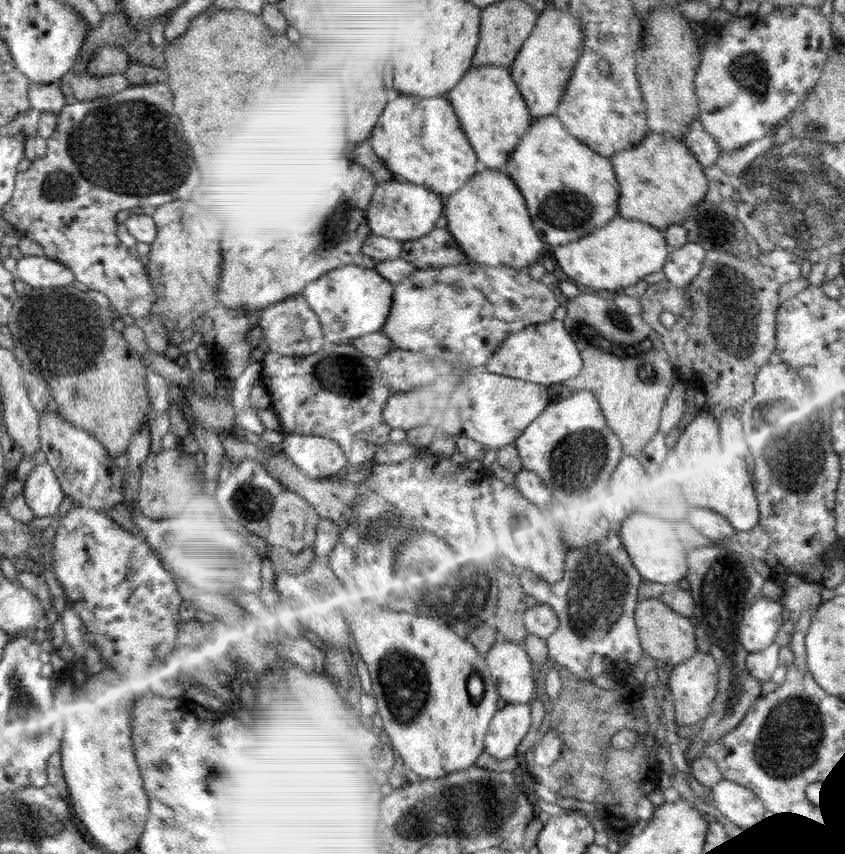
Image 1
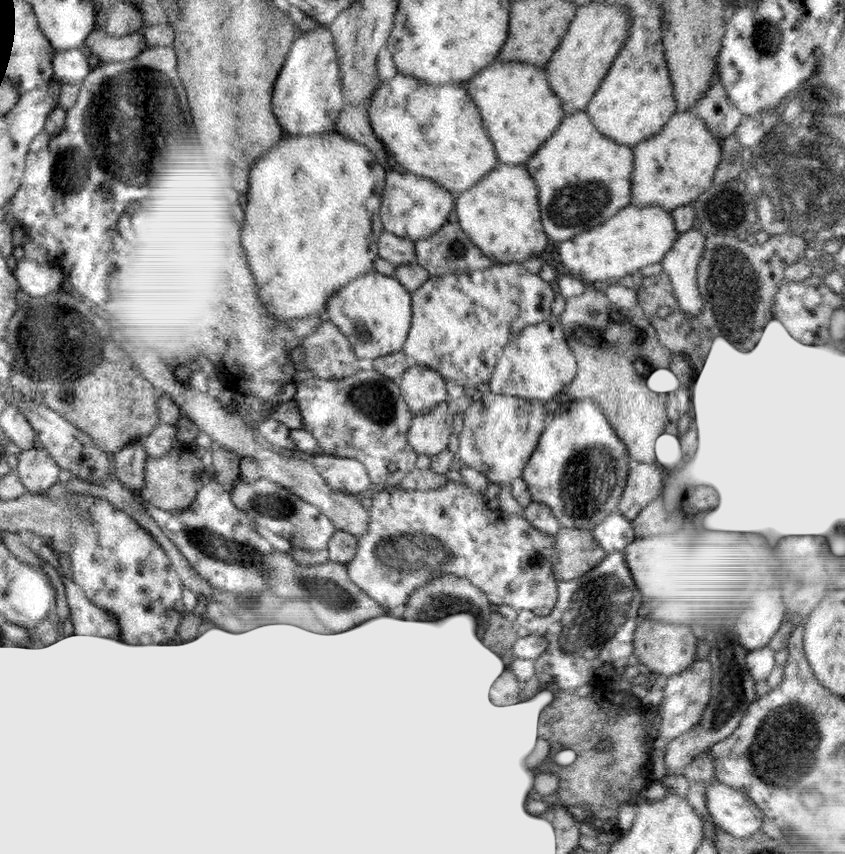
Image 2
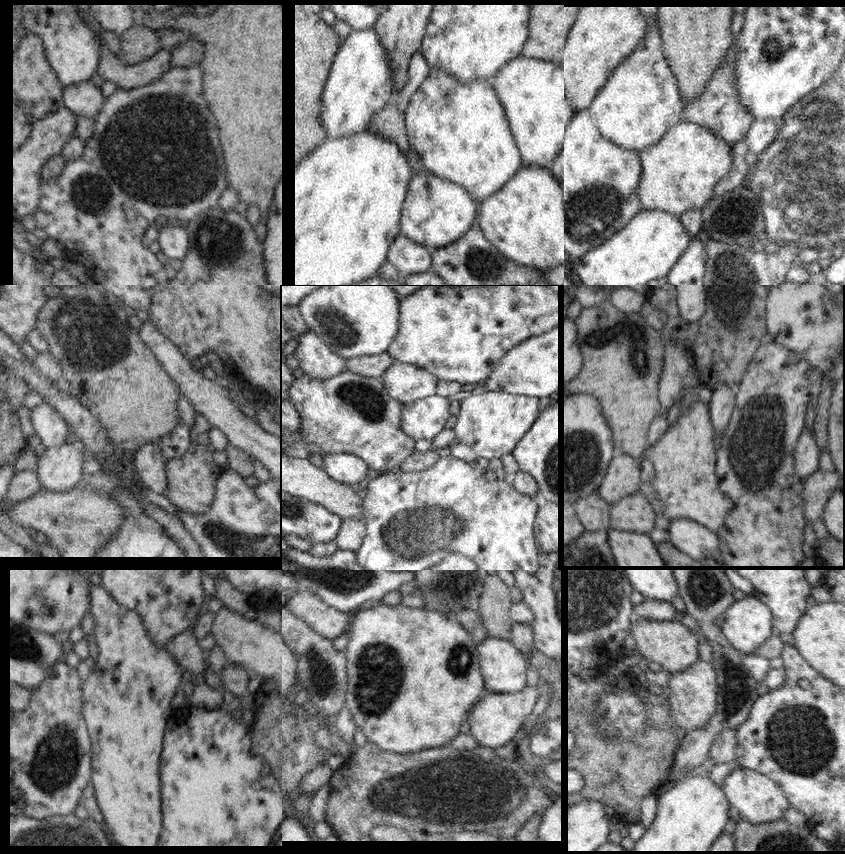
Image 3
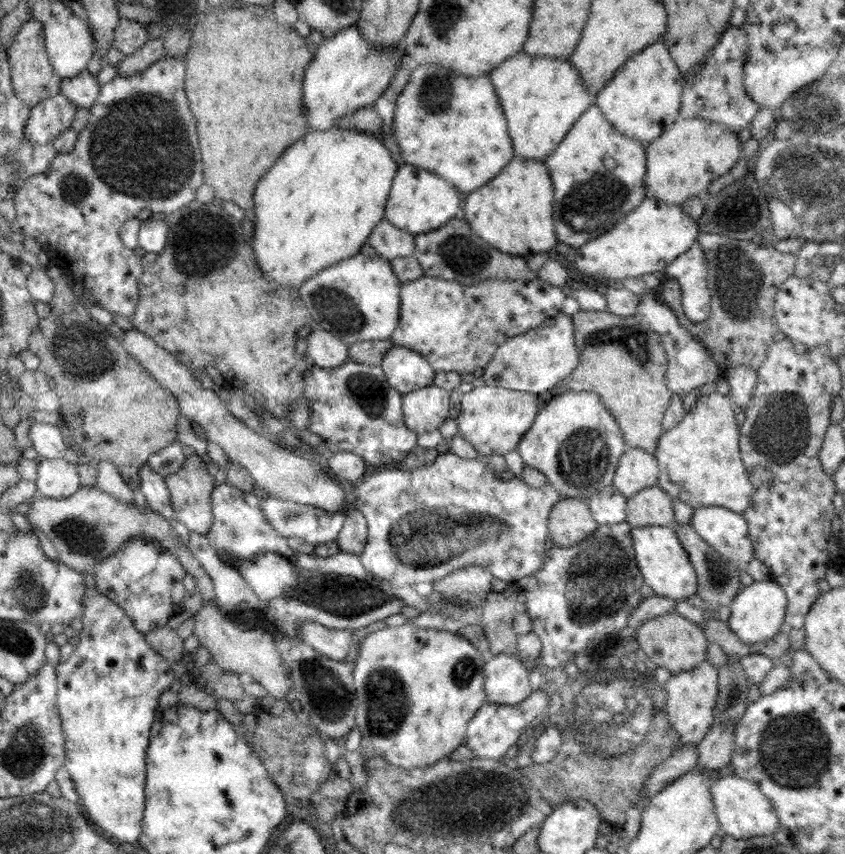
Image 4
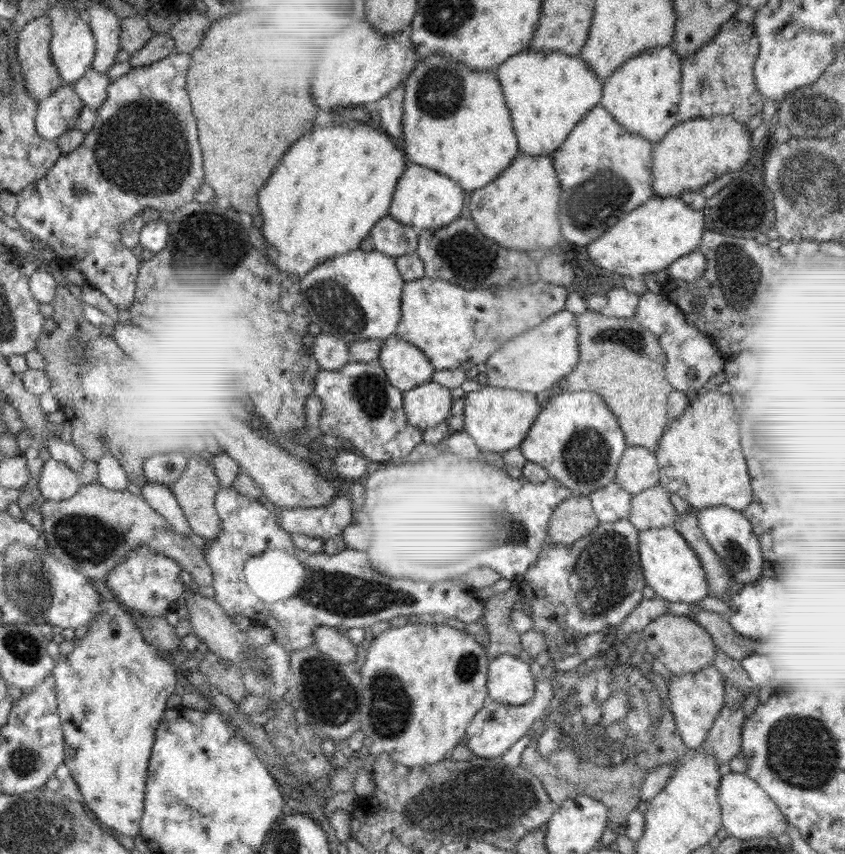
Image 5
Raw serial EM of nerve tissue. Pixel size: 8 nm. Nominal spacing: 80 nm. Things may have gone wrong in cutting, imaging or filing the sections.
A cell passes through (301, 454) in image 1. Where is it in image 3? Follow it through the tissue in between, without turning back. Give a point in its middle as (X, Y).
(350, 470)

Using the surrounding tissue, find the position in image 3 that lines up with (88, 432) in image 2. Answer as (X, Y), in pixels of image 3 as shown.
(111, 425)

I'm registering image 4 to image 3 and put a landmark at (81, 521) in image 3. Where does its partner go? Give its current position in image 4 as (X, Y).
(80, 526)

